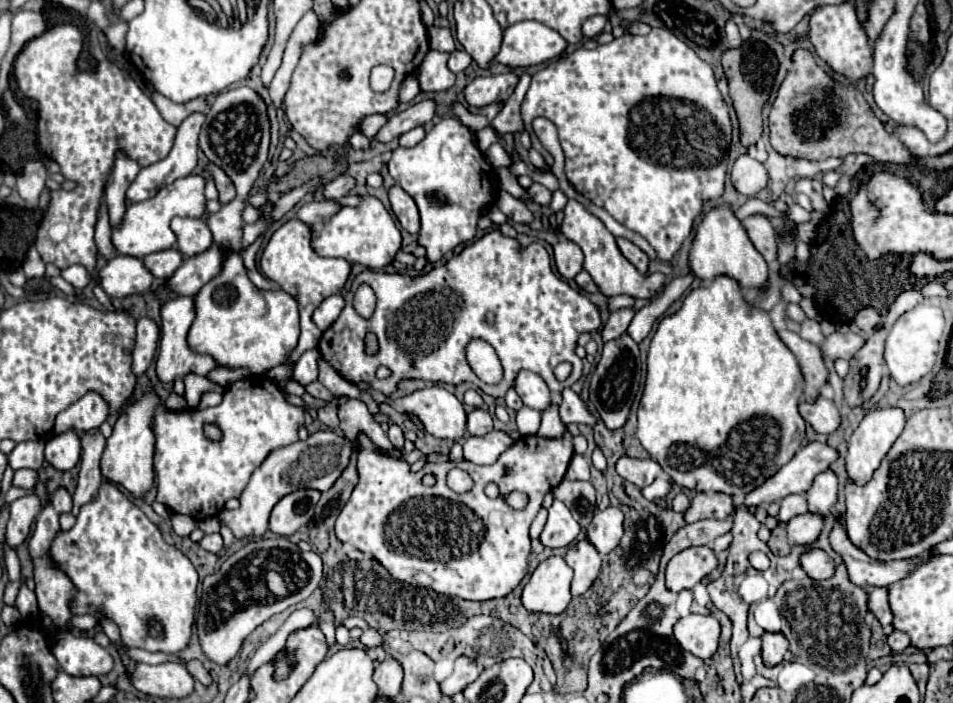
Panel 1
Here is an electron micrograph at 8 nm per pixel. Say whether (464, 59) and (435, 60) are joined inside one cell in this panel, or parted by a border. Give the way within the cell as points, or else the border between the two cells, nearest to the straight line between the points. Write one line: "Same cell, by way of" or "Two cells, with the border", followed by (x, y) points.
Two cells, with the border (451, 52), (450, 59), (448, 59), (447, 62), (448, 69), (450, 69), (452, 73), (455, 73), (458, 76)

